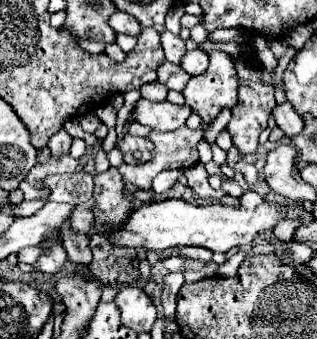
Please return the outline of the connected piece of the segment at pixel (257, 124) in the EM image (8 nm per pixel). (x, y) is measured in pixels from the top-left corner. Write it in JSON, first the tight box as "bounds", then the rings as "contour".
{"bounds":[227,82,275,154],"contour":[[[241,82],[239,102],[231,110],[233,118],[227,124],[233,144],[241,154],[253,154],[257,150],[257,138],[263,128],[267,128],[269,112],[275,108],[273,86],[263,82]]]}

